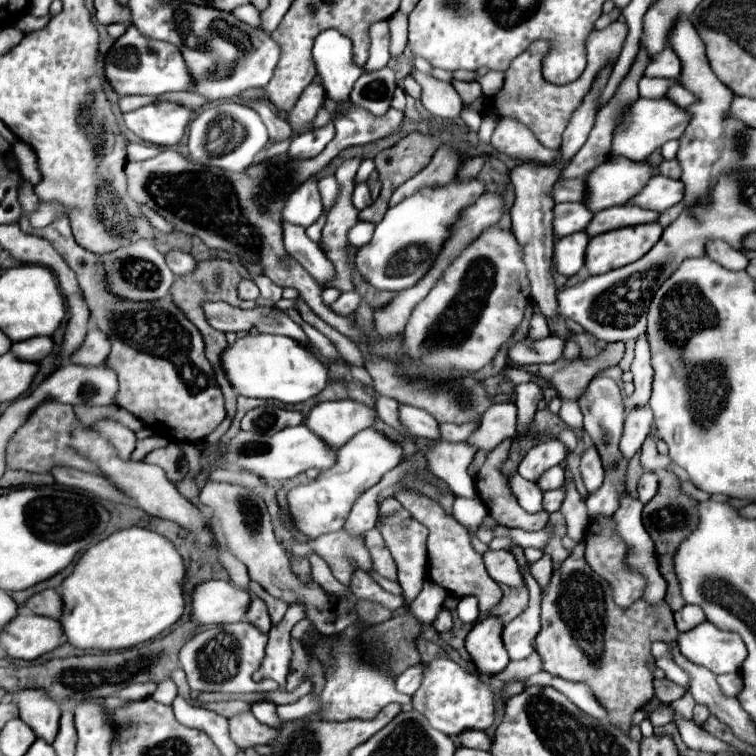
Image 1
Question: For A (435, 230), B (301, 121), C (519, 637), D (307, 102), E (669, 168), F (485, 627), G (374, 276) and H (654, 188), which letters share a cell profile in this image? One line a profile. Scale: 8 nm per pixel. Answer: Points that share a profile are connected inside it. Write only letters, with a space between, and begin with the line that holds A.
A G
B D
C
E
F
H

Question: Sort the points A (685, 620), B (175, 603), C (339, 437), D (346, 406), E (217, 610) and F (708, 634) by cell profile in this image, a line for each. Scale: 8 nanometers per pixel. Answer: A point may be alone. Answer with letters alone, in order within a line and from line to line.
A
B
C D
E
F

